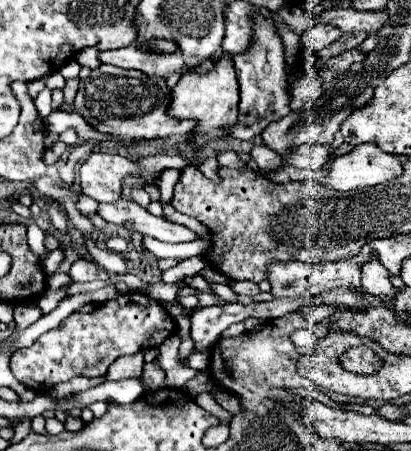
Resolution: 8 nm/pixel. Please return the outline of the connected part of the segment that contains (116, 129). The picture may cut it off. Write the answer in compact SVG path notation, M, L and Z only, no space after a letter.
M101 64L89 78L79 80L79 92L73 102L63 102L61 112L77 112L85 122L107 136L121 140L153 140L161 136L183 136L195 126L193 120L175 120L167 116L171 90L163 78L147 76L139 70L123 70Z

